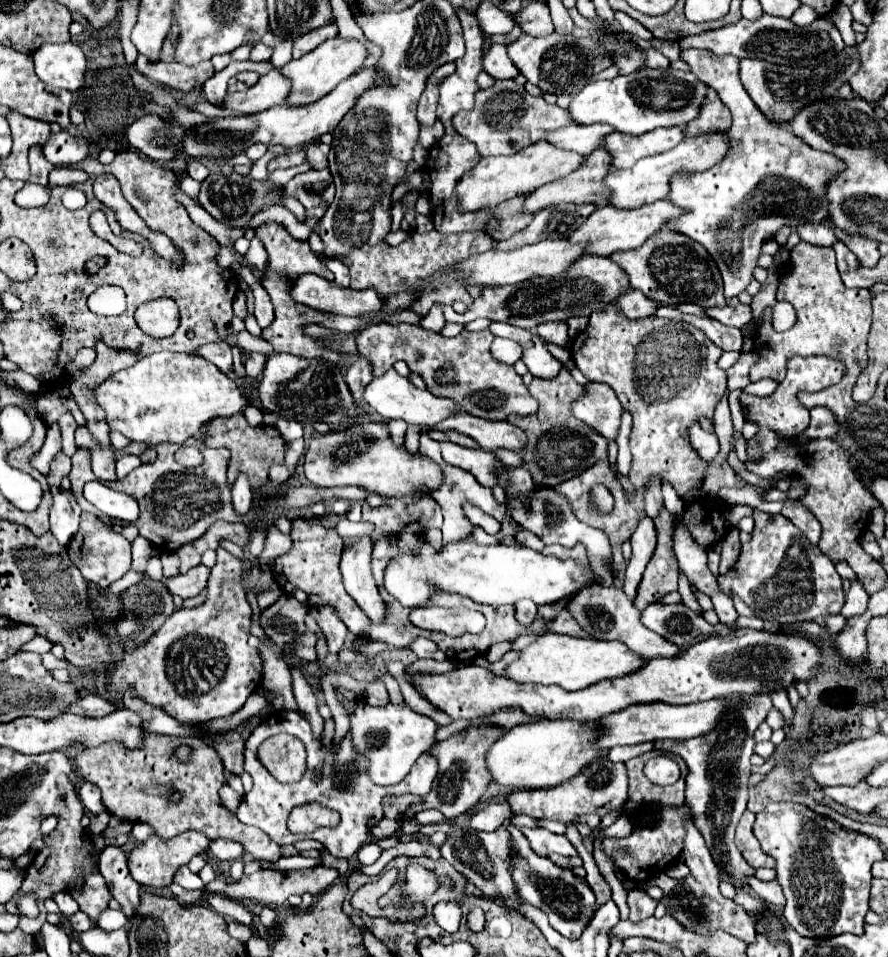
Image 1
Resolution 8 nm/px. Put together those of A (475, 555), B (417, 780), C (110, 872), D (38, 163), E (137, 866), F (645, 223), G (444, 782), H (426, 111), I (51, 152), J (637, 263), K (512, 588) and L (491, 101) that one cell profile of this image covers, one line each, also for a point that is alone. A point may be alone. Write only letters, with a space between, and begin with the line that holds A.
A K
B
C
D
E
F
G
H
I
J
L

